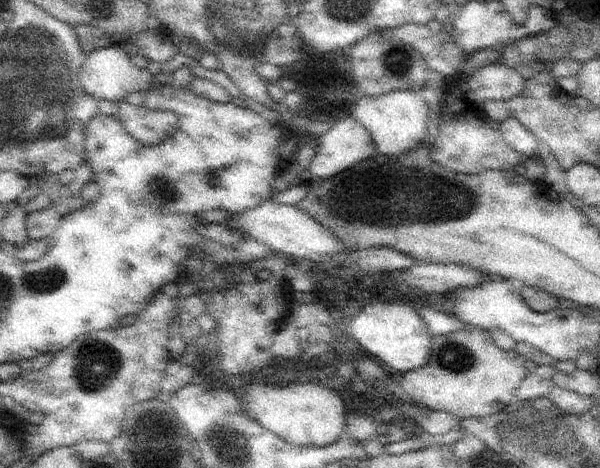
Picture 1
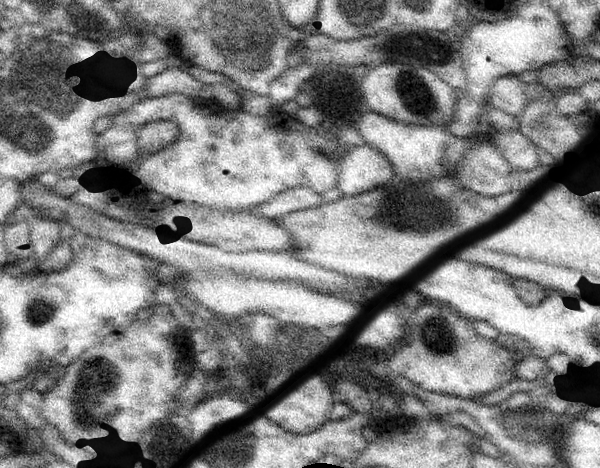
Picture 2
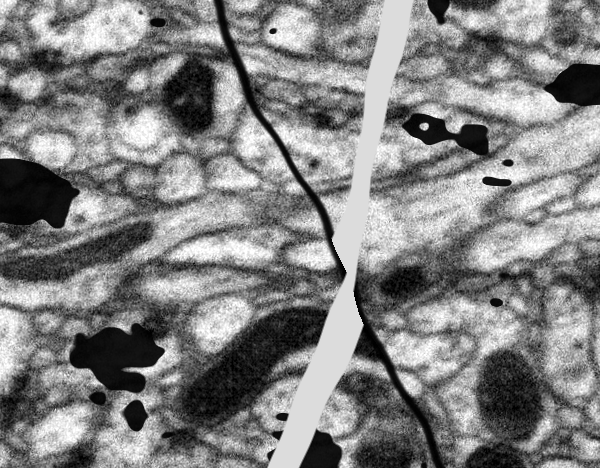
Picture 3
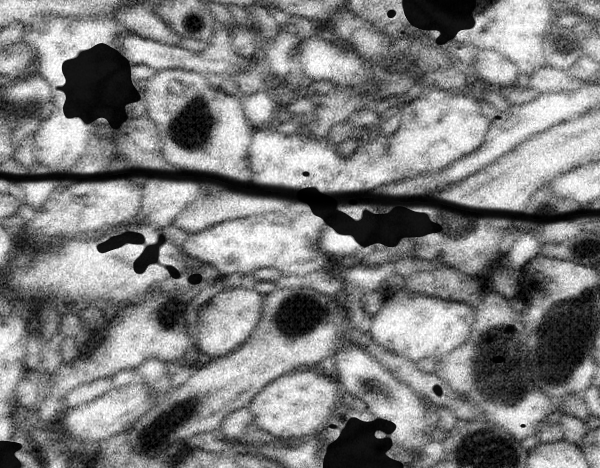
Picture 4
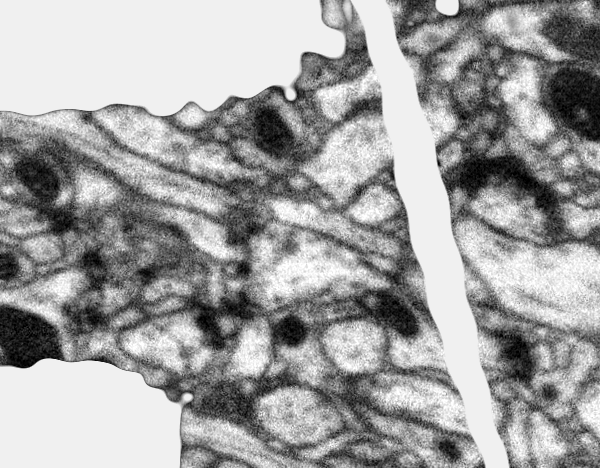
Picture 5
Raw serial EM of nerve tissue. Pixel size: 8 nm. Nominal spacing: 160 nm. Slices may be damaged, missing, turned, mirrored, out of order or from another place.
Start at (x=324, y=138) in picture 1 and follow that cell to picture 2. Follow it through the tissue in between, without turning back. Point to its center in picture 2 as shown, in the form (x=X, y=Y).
(x=365, y=167)

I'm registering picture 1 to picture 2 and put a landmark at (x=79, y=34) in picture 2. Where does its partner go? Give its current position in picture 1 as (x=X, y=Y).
(x=73, y=27)

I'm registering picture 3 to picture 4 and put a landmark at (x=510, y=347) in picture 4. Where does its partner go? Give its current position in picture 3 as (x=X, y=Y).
(x=508, y=369)

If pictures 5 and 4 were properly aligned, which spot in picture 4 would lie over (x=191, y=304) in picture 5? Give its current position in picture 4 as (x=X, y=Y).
(x=391, y=280)

